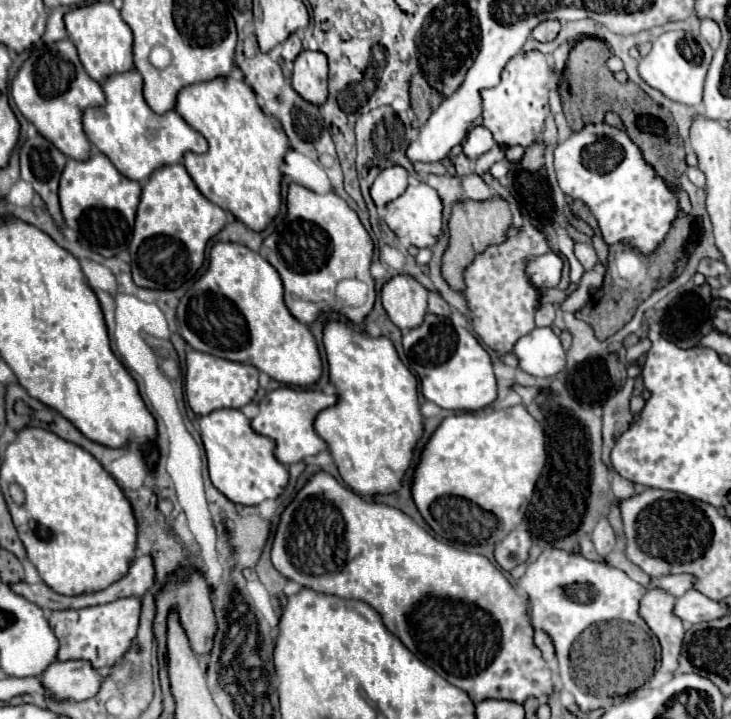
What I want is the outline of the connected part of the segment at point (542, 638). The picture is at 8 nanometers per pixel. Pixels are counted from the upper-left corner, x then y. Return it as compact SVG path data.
M536 631L534 641L536 641L536 645L538 645L538 649L542 651L542 655L544 655L544 659L546 659L546 661L554 661L554 659L556 659L556 653L554 653L554 643L550 641L550 637L546 637L546 633Z

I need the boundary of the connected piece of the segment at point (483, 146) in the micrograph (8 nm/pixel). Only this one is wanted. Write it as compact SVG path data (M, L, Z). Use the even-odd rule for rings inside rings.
M478 125L478 127L472 127L472 129L468 131L468 135L466 135L464 143L462 143L462 149L464 149L466 157L476 159L476 157L480 157L482 153L490 151L494 145L496 145L496 141L494 141L492 133L490 133L486 127Z

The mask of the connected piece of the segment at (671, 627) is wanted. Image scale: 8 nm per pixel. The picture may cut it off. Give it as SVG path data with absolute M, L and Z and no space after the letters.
M650 589L640 601L640 615L662 645L662 667L668 673L674 673L678 667L684 637L682 621L678 621L678 617L672 613L674 601L676 597L664 589Z

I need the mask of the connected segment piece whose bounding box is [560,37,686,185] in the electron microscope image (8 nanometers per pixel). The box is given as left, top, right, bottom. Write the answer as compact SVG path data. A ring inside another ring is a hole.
M594 37L580 39L572 51L570 51L562 79L560 79L560 91L562 91L562 103L564 111L568 113L568 119L572 121L574 129L580 129L588 121L592 121L590 113L592 107L596 111L614 111L622 117L626 131L630 139L640 145L644 159L656 169L660 177L666 179L668 185L678 183L678 175L686 171L686 153L684 153L684 141L678 135L676 123L668 109L658 105L650 95L646 95L636 83L626 81L618 83L612 75L612 71L606 67L606 59L610 57L608 45ZM590 111L590 113L584 113Z

